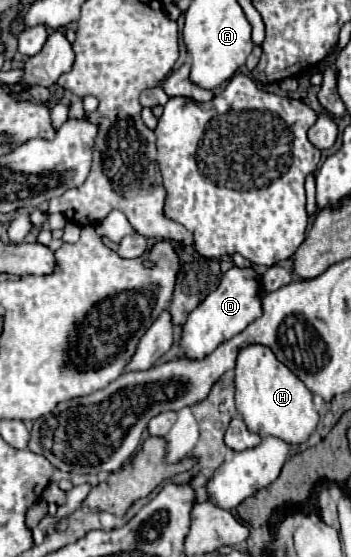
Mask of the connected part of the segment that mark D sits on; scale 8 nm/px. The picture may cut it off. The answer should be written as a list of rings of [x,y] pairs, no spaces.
[[[251,265],[245,269],[231,267],[221,277],[219,287],[213,293],[209,293],[203,299],[203,303],[199,303],[199,307],[195,307],[195,311],[191,311],[189,319],[185,321],[183,331],[181,331],[181,339],[179,339],[181,355],[187,359],[207,357],[217,345],[231,339],[239,331],[243,331],[261,313],[263,311],[261,311],[261,293],[259,293],[257,273],[253,271]]]

